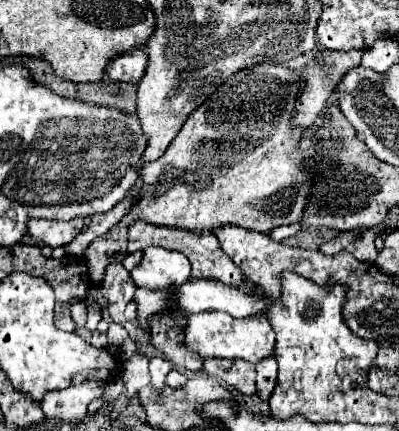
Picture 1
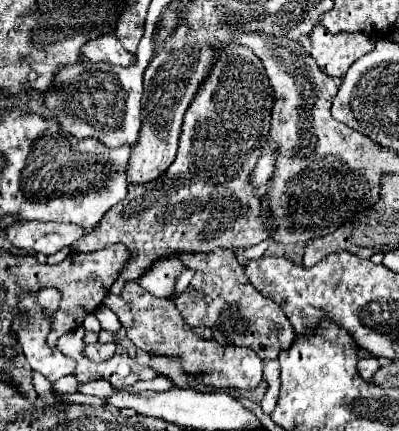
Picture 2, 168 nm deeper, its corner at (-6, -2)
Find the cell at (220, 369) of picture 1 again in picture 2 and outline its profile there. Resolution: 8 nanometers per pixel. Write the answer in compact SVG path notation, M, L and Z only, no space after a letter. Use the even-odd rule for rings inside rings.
M137 282L127 284L121 296L135 314L135 326L127 332L127 338L137 348L155 356L179 358L185 374L193 376L197 382L203 382L205 386L239 388L239 390L251 390L259 386L263 378L263 360L253 350L239 346L221 346L217 340L205 340L197 336L191 330L191 326L187 326L173 300L155 298L147 294L147 290L143 290Z

